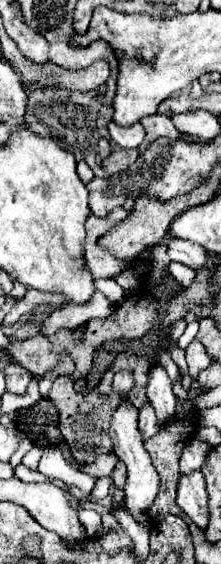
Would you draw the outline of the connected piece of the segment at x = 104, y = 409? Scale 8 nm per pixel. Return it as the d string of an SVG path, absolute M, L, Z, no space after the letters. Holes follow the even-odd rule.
M63 376L63 378L57 378L49 390L49 396L47 396L57 412L59 412L59 430L63 434L63 440L67 442L67 446L71 448L71 454L73 454L73 460L77 464L91 464L95 462L95 458L99 454L109 454L113 452L111 450L111 438L109 438L109 422L111 422L111 416L113 412L119 408L119 404L123 402L123 396L119 394L113 394L111 392L111 384L109 386L101 386L95 388L93 392L89 394L79 394L75 392L75 386L73 382L69 382L69 376ZM107 394L109 398L103 400L101 396Z

